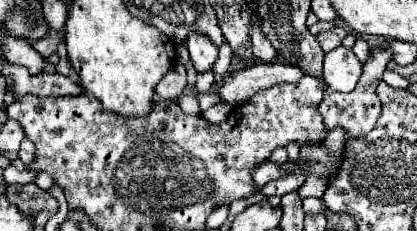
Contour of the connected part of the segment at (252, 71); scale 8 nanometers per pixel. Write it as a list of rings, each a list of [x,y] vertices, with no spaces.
[[[254,64],[246,70],[234,72],[226,78],[218,94],[232,106],[244,104],[254,96],[254,92],[262,92],[272,84],[298,82],[304,76],[304,68],[298,64]]]

